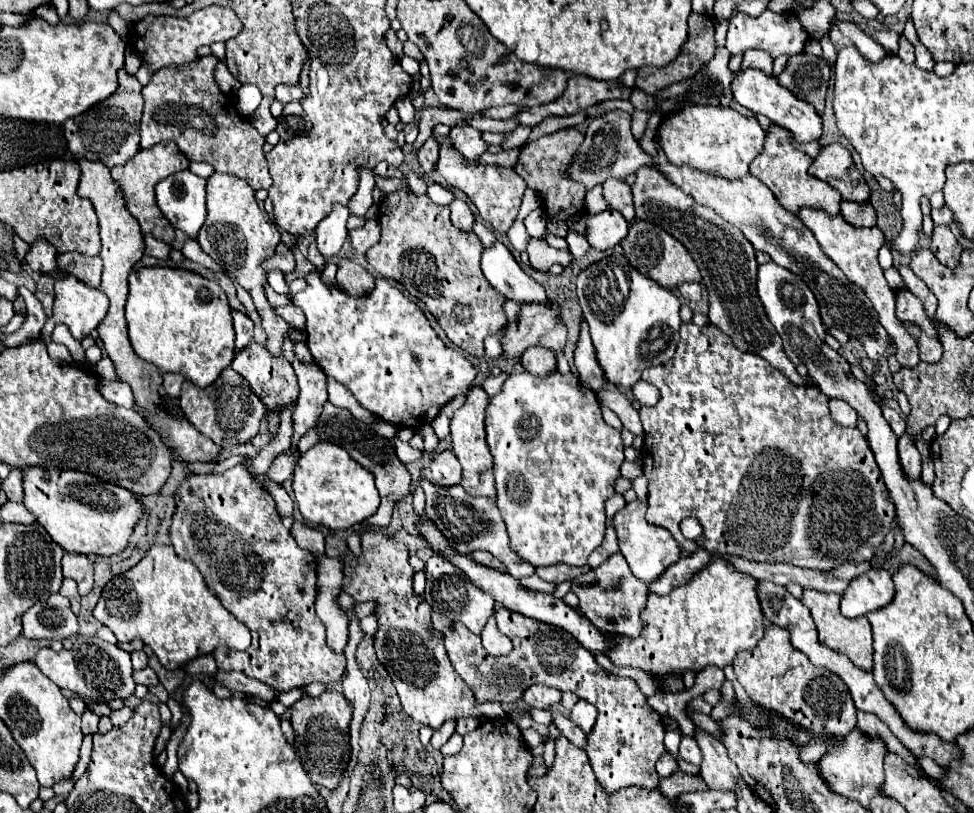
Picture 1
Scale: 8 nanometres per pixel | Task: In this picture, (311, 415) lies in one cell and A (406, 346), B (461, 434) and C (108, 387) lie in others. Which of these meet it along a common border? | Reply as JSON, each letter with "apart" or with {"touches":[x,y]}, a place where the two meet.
{"A":{"touches":[321,369]},"B":"apart","C":"apart"}

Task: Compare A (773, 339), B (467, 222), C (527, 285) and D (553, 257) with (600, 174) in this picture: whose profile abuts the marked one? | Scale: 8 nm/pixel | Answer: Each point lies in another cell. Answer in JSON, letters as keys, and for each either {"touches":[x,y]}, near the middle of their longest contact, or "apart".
{"A":{"touches":[646,165]},"B":"apart","C":"apart","D":"apart"}

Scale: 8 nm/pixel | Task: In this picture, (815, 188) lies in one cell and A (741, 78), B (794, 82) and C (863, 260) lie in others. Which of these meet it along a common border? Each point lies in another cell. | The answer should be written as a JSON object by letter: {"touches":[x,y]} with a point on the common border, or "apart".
{"A":{"touches":[785,129]},"B":"apart","C":{"touches":[817,208]}}

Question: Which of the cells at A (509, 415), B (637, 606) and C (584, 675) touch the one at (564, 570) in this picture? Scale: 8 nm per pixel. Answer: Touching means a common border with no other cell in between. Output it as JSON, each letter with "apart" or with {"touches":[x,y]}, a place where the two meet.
{"A":{"touches":[563,563]},"B":{"touches":[581,574]},"C":"apart"}

